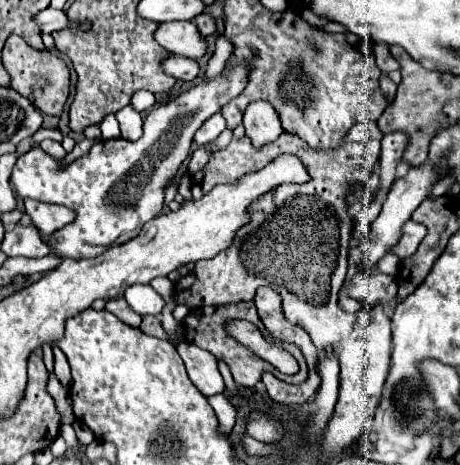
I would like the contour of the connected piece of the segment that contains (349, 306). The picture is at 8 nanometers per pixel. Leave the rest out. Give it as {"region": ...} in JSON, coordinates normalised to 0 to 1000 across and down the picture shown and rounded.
{"region":[[[741,626],[741,639],[737,639],[737,656],[741,665],[754,673],[776,673],[787,662],[787,654],[776,656],[776,645],[759,639],[750,626]]]}

